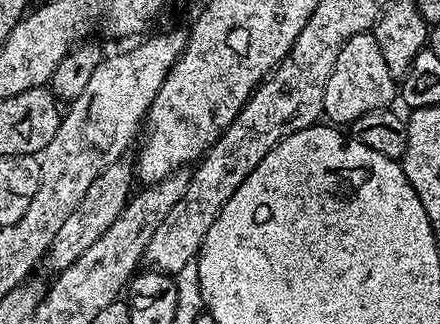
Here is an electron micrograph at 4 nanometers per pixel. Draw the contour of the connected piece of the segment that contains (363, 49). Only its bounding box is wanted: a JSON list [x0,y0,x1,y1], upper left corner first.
[323,32,397,126]

